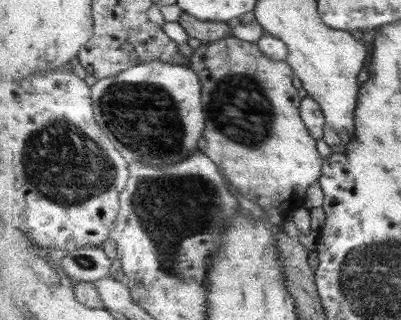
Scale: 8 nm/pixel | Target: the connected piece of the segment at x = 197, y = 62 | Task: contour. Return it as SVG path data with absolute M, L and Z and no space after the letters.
M234 36L200 43L190 59L190 67L203 82L203 108L207 116L207 128L203 139L199 141L199 151L219 166L223 177L241 195L257 203L265 211L268 220L282 227L286 217L302 207L306 189L319 182L326 165L326 160L321 159L318 153L317 139L311 136L301 116L304 96L300 89L292 85L295 70L286 60L270 59L257 43Z

